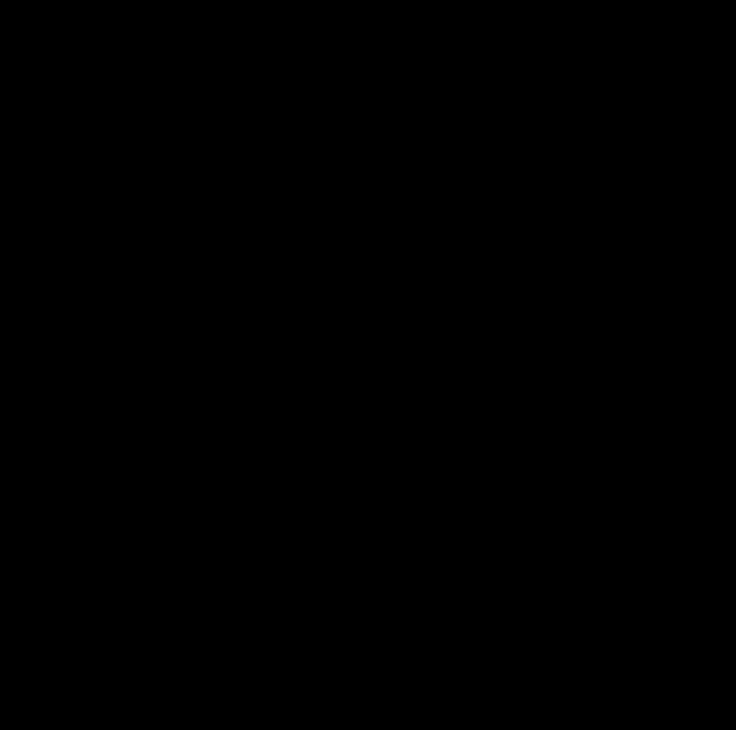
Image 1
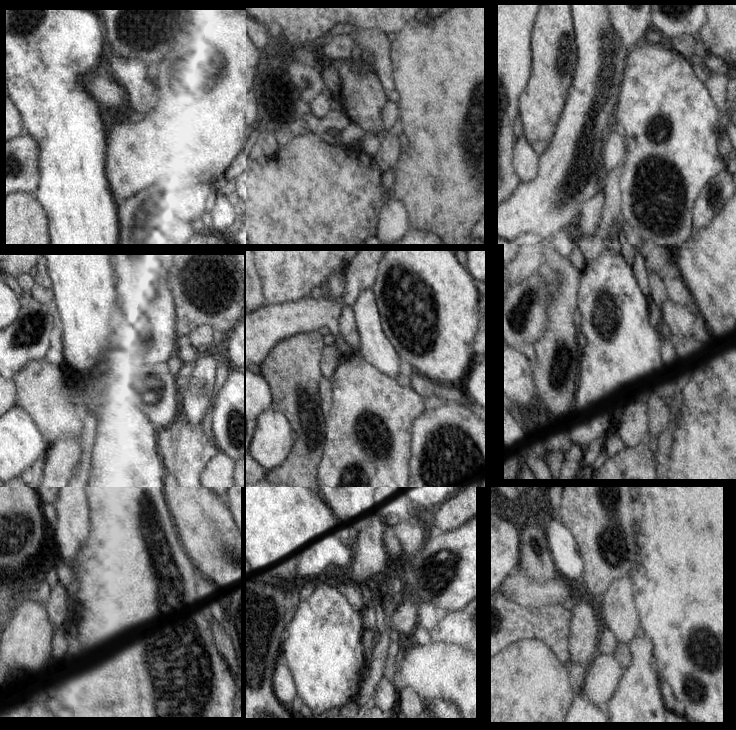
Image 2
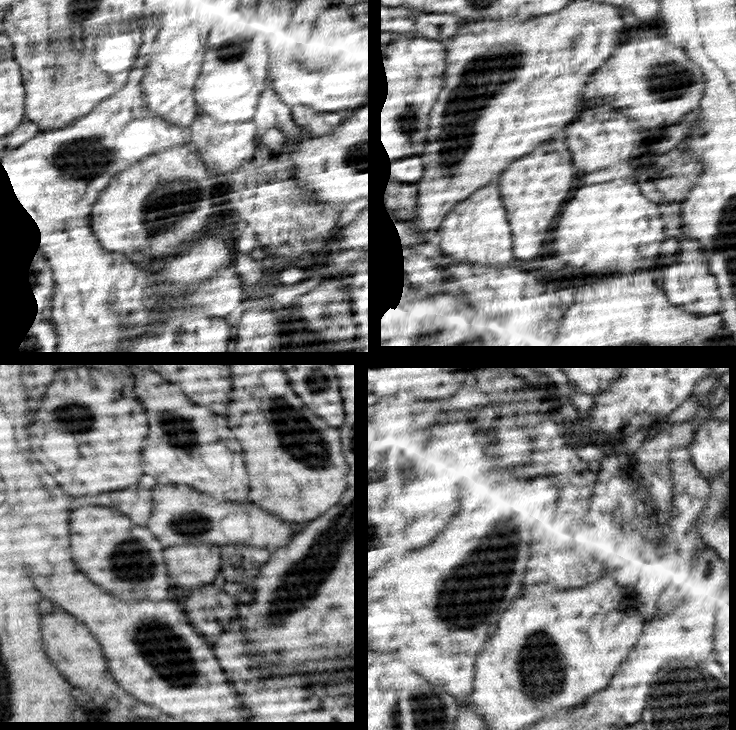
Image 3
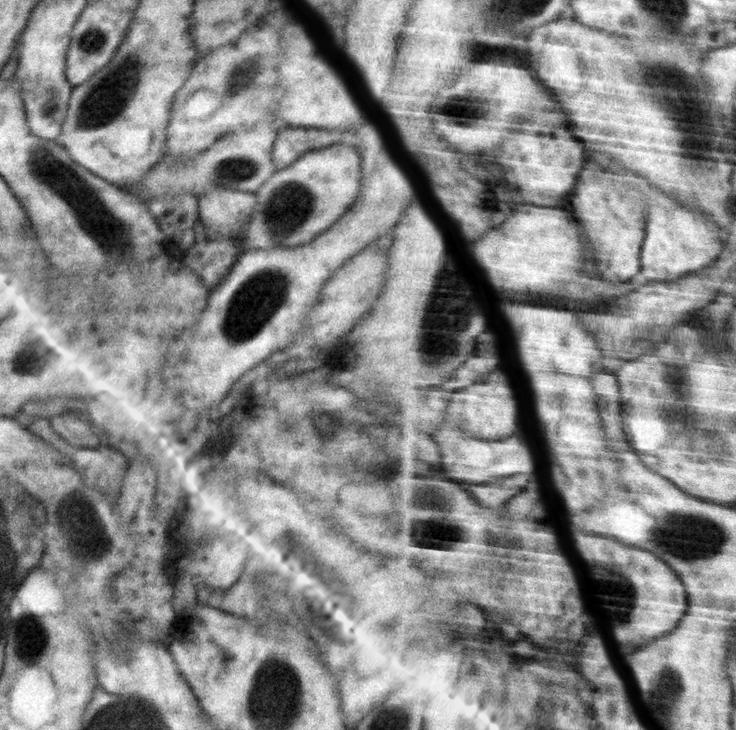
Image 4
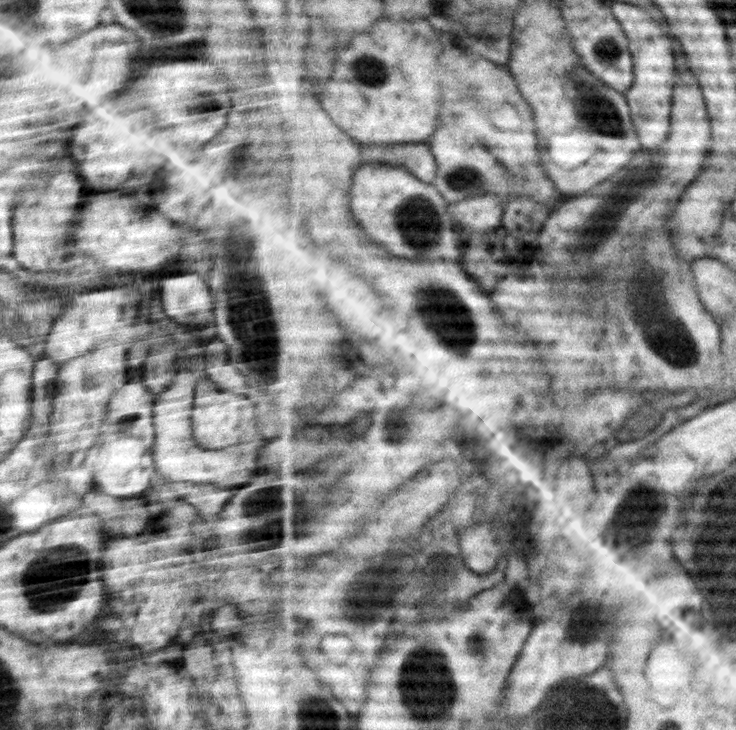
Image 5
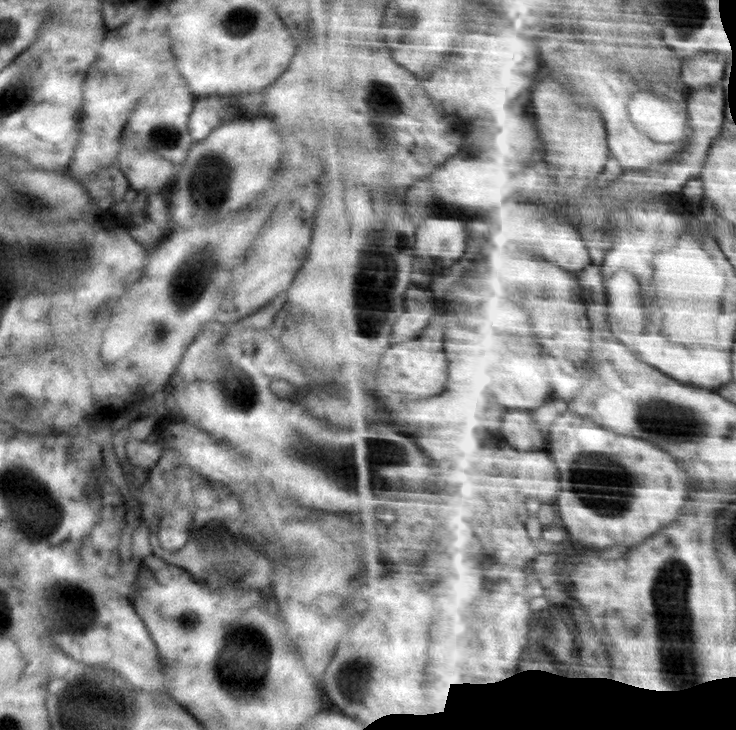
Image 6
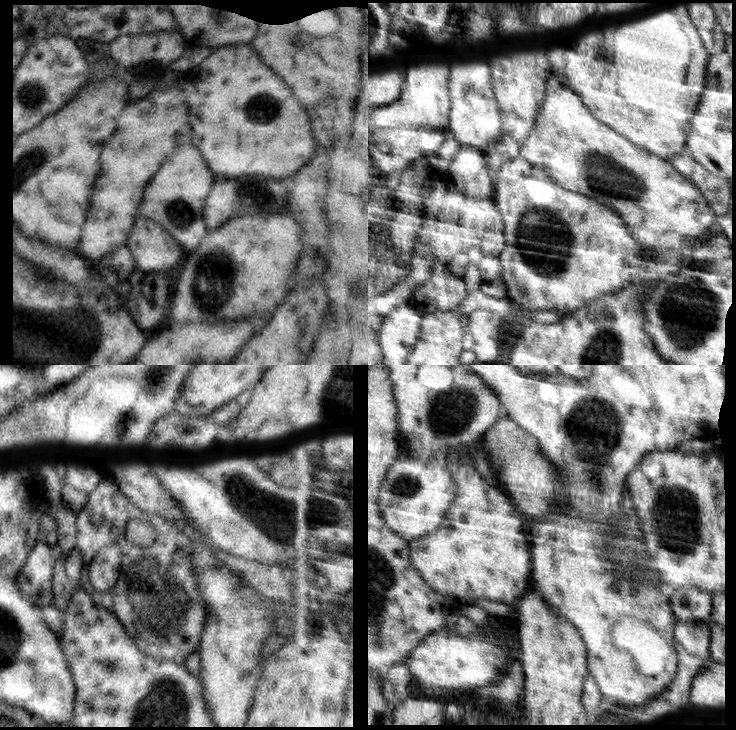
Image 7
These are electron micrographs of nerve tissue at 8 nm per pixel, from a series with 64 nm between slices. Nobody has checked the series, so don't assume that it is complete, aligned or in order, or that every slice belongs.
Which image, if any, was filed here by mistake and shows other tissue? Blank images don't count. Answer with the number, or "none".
2

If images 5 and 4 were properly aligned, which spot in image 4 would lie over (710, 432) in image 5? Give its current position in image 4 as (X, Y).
(1, 441)

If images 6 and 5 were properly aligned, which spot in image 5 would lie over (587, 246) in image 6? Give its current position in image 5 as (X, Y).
(45, 341)

